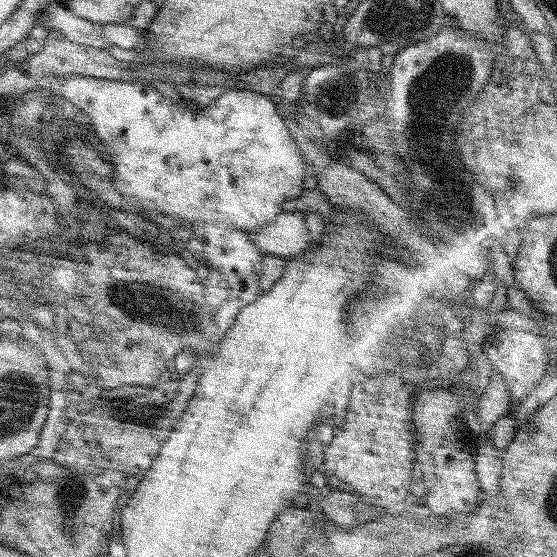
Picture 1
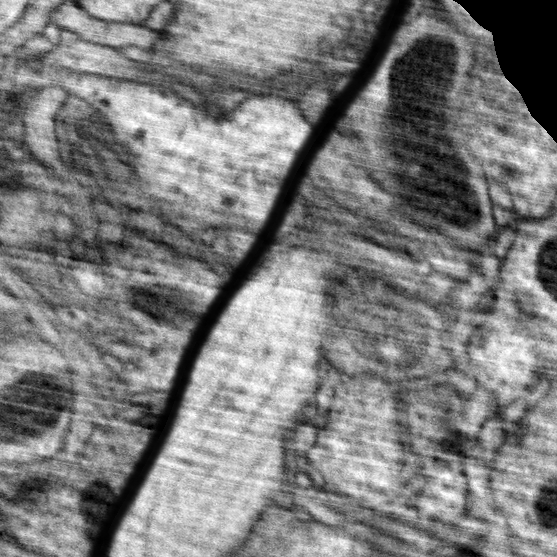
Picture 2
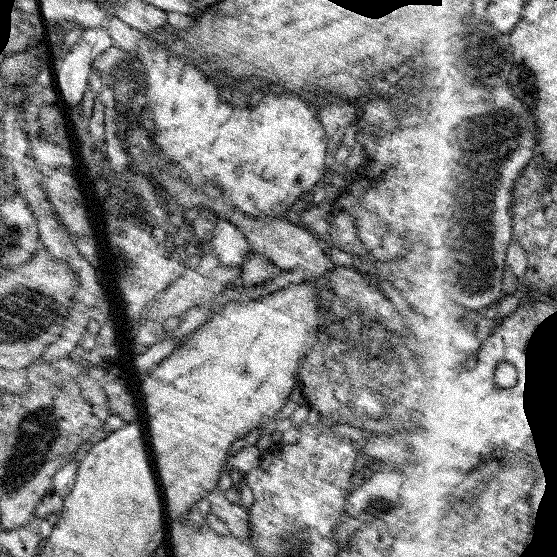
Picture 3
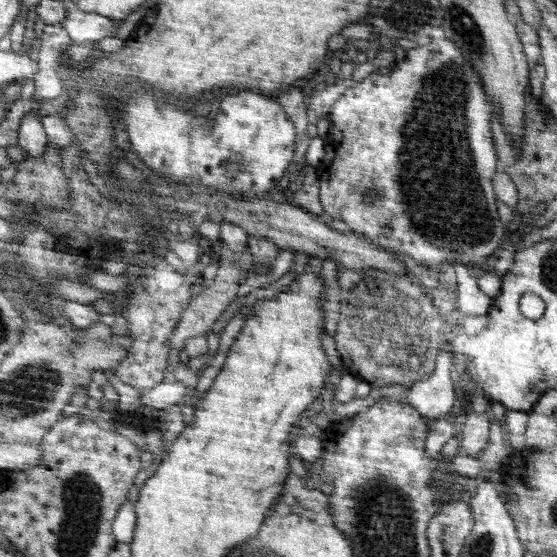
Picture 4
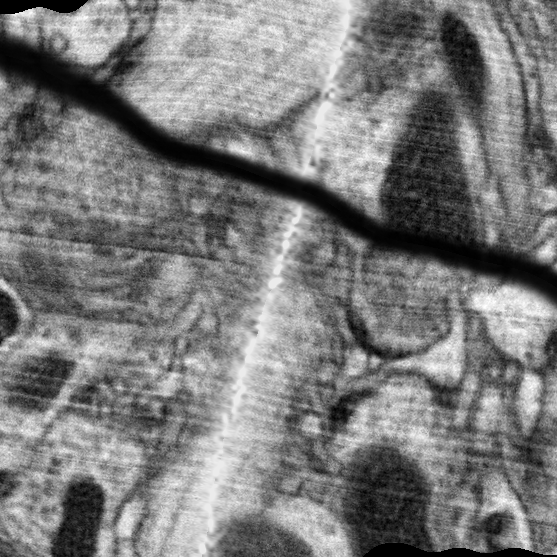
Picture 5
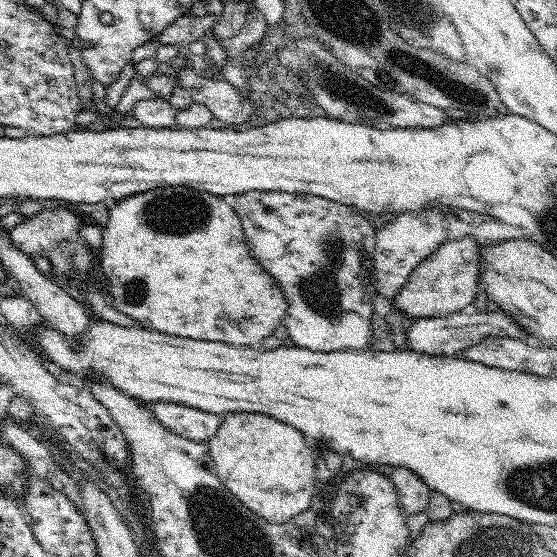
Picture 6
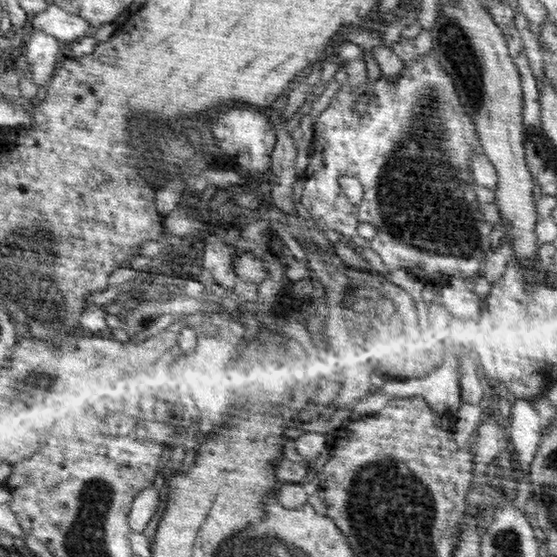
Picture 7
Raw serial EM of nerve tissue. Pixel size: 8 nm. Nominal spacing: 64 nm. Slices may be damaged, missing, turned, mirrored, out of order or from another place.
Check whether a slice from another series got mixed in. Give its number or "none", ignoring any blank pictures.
6

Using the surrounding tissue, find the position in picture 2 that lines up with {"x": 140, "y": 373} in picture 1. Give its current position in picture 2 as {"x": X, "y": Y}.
{"x": 165, "y": 379}

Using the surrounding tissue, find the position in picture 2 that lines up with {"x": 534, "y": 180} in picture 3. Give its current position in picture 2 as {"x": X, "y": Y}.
{"x": 483, "y": 104}

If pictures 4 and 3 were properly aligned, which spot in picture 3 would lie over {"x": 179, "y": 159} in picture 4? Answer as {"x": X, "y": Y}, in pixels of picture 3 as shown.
{"x": 201, "y": 146}

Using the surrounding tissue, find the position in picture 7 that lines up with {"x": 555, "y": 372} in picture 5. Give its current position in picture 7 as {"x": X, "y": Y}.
{"x": 550, "y": 409}

